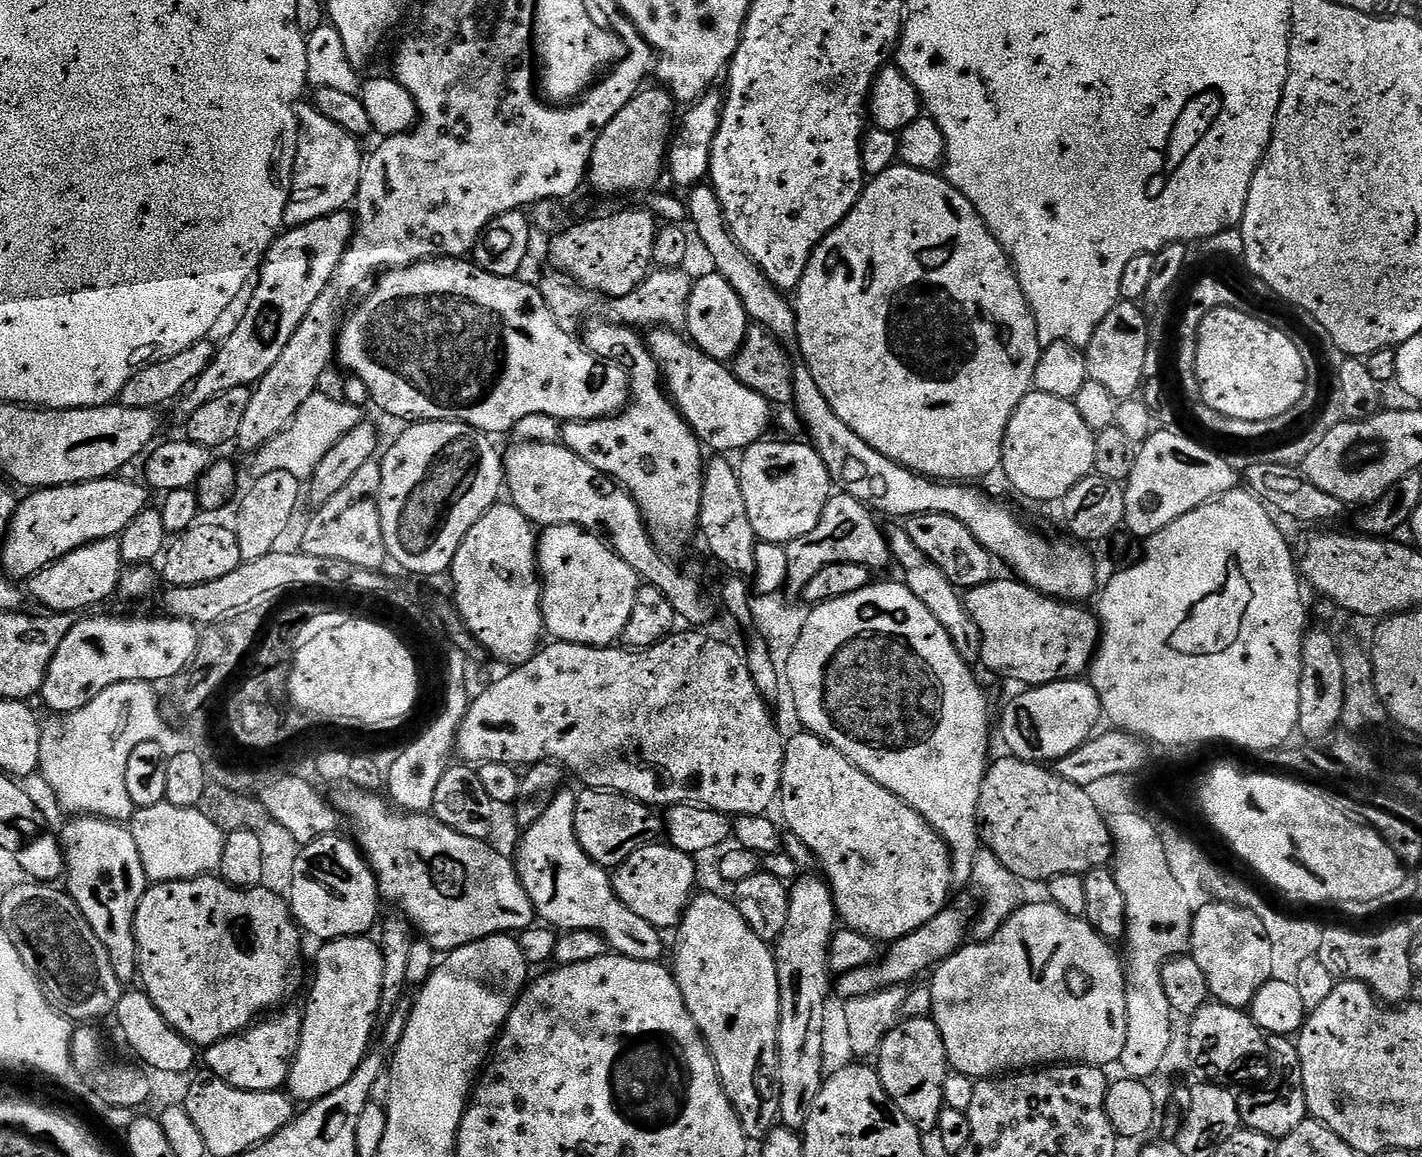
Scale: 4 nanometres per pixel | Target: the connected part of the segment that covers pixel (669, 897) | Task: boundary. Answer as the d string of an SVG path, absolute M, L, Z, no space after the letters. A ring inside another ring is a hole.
M667 842L648 844L634 850L634 854L630 854L630 858L623 860L620 867L611 873L612 888L620 901L634 910L638 918L650 922L650 926L661 930L675 929L698 888L696 863L693 857Z

